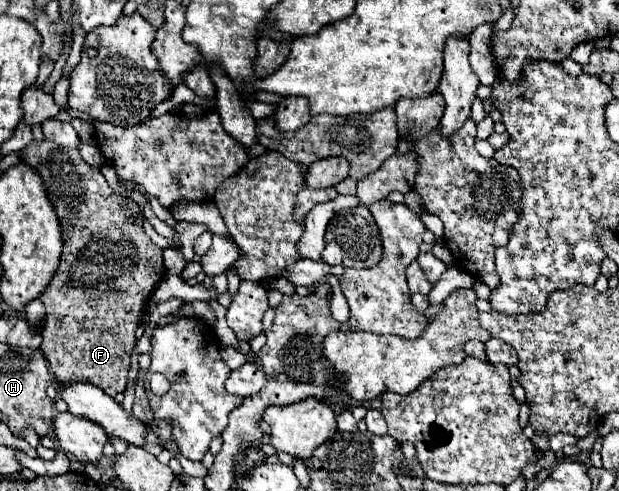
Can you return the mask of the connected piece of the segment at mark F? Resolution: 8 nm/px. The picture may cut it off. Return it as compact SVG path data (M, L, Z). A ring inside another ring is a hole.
M31 141L25 147L23 161L37 169L43 177L47 193L57 209L57 217L63 233L63 255L57 273L53 275L49 287L39 297L47 309L43 335L43 353L49 361L49 367L55 379L61 385L73 385L77 381L89 381L103 389L107 395L115 397L125 391L127 371L131 361L131 349L135 345L135 331L139 321L147 311L147 301L153 295L155 287L163 279L163 255L161 247L151 243L141 225L139 207L117 195L105 181L99 169L93 169L87 161L81 159L79 151L63 151L55 143ZM135 215L137 221L129 221L127 217Z

